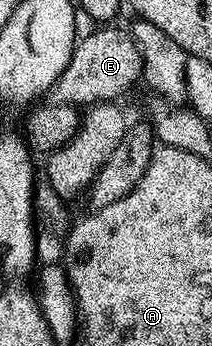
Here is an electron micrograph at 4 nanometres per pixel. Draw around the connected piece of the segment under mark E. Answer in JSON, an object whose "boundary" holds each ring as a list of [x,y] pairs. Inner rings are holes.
{"boundary":[[[97,27],[91,35],[80,38],[73,47],[73,54],[59,79],[53,84],[51,97],[56,104],[73,105],[76,107],[89,107],[94,103],[113,103],[121,97],[142,76],[141,52],[135,47],[132,36],[117,27]]]}

